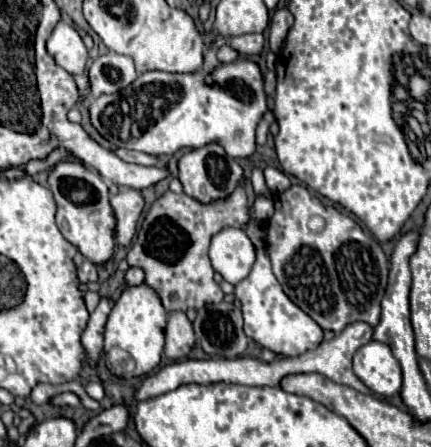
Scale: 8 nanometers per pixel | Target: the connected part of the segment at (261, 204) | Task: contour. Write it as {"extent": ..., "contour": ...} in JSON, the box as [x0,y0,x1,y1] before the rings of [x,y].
{"extent":[254,197,274,221],"contour":[[[256,197],[256,203],[254,203],[254,215],[256,215],[260,221],[266,221],[272,213],[274,213],[272,201],[270,201],[270,199],[264,199],[264,197]]]}

